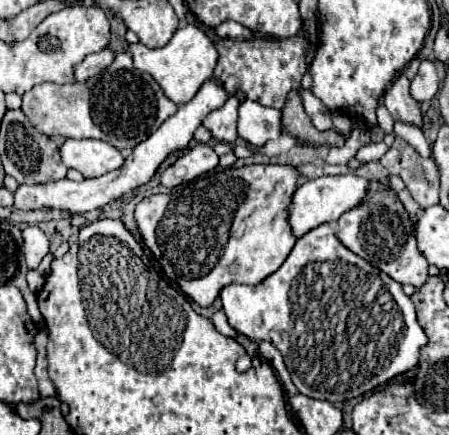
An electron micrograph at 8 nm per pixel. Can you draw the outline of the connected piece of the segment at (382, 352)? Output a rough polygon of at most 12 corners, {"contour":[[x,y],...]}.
{"contour":[[337,240],[219,298],[333,404],[417,368],[403,286]]}

